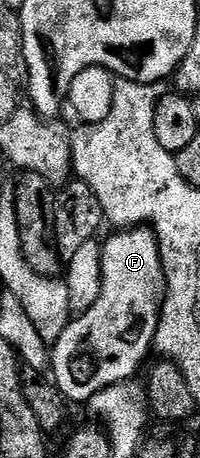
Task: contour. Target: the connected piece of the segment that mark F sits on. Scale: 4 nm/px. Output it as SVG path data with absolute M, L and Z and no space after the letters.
M148 226L130 227L118 230L102 246L102 293L95 305L85 312L70 318L63 333L52 344L53 375L52 382L57 384L62 395L70 404L88 404L90 399L117 383L127 383L141 366L146 366L145 358L154 350L154 339L160 323L161 307L165 299L165 269L161 263L160 246L157 235Z

